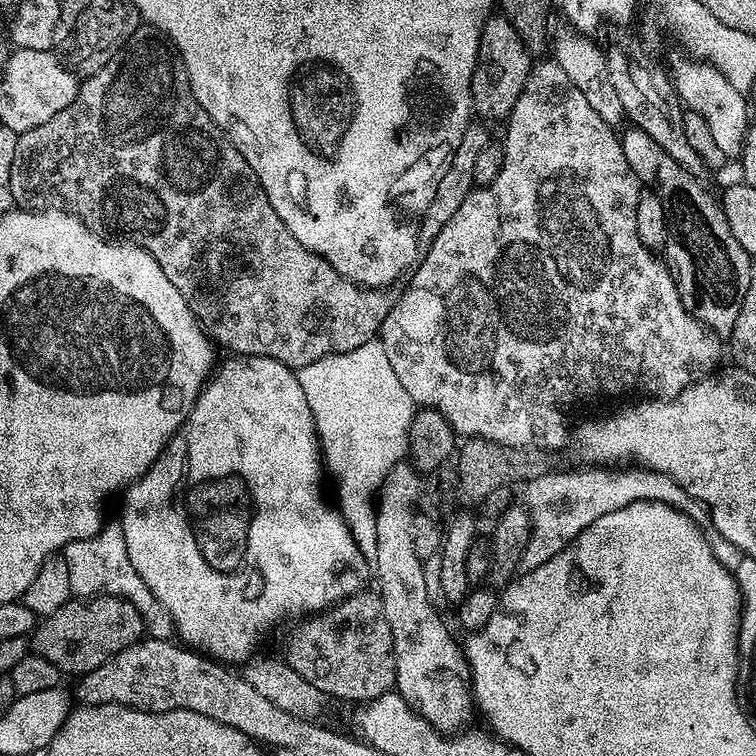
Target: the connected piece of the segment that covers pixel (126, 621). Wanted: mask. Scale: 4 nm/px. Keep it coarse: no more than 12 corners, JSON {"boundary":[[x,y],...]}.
{"boundary":[[117,596],[71,598],[30,648],[79,678],[144,635]]}

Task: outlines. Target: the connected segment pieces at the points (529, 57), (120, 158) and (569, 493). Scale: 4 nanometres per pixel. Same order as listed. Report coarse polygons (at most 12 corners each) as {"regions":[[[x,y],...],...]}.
{"regions":[[[503,14],[482,26],[472,75],[481,121],[507,121],[533,53]],[[155,28],[19,133],[17,209],[109,220],[236,356],[397,293],[306,250]],[[649,468],[549,470],[523,485],[520,572],[639,500],[702,508]]]}

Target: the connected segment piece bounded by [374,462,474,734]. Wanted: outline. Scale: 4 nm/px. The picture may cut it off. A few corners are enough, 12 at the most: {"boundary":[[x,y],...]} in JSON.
{"boundary":[[422,476],[376,497],[374,580],[395,691],[441,733],[474,716],[463,651],[432,609],[412,518]]}

